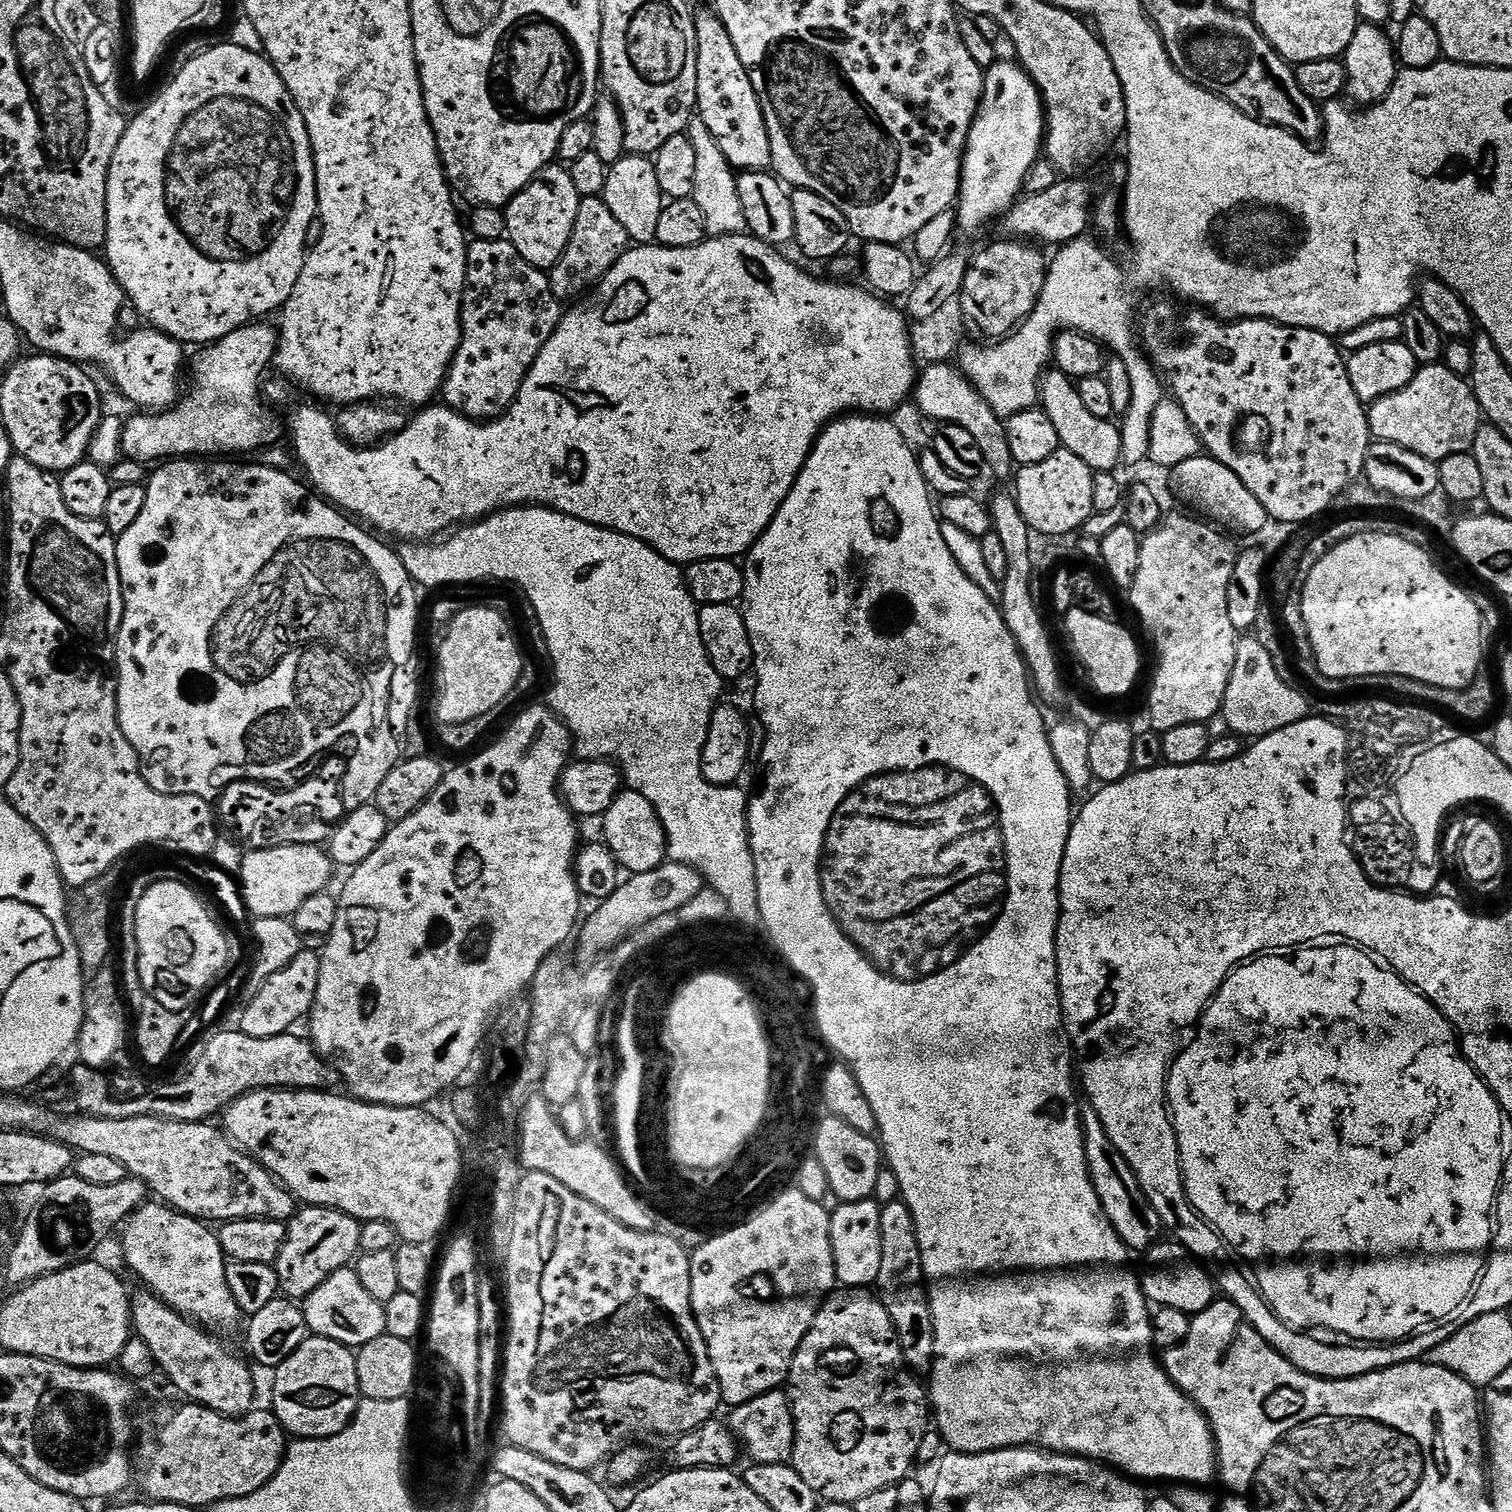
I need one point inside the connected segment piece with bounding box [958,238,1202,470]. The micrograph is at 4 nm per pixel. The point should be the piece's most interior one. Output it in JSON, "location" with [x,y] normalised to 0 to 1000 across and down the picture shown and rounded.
{"location":[717,193]}

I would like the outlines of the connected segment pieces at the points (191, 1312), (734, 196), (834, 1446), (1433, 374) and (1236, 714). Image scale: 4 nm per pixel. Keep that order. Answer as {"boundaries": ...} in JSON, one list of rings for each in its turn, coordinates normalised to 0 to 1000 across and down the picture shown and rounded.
{"boundaries":[[[[96,795],[81,810],[82,833],[85,839],[116,868],[140,880],[151,878],[160,868],[149,851],[149,831],[146,818],[136,808],[108,796]]],[[[462,78],[456,82],[454,89],[456,94],[459,94],[459,126],[457,132],[460,132],[464,138],[468,156],[489,156],[494,154],[495,145],[491,139],[491,131],[488,131],[487,114],[480,104],[480,102],[475,99],[472,89],[470,89],[470,86]]],[[[556,851],[551,854],[540,866],[540,871],[537,873],[536,880],[524,899],[520,920],[522,926],[524,927],[524,935],[526,941],[526,956],[522,968],[528,972],[528,975],[530,975],[530,978],[533,978],[533,980],[539,985],[543,993],[565,996],[567,991],[571,991],[573,988],[578,988],[578,985],[591,983],[603,974],[601,973],[603,971],[603,965],[608,962],[608,954],[611,952],[611,944],[613,942],[614,944],[615,942],[615,923],[612,916],[610,918],[605,912],[608,913],[598,901],[595,889],[593,887],[593,880],[589,874],[589,869],[586,869],[581,856],[570,852]]],[[[954,239],[937,243],[935,250],[933,250],[927,258],[922,258],[922,261],[911,263],[905,270],[905,281],[910,291],[922,292],[922,295],[930,295],[930,298],[935,298],[935,300],[940,300],[940,303],[950,306],[962,300],[973,300],[979,280],[980,273],[974,260],[973,253],[959,245]]],[[[821,420],[817,425],[816,443],[813,446],[808,466],[808,474],[812,478],[812,483],[821,488],[833,488],[863,476],[866,472],[866,468],[860,456],[859,454],[851,452],[846,447],[845,443],[843,443],[840,432],[835,429],[835,425],[831,423],[830,420]]]]}

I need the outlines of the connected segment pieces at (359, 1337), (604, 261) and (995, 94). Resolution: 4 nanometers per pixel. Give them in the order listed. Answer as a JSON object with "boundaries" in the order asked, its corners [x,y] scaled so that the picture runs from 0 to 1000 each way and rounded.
{"boundaries":[[[[232,838],[224,840],[210,851],[204,857],[200,858],[200,864],[206,883],[212,884],[229,892],[237,893],[247,888],[247,885],[255,882],[254,864],[242,854],[242,851],[237,848],[237,843]]],[[[386,130],[382,136],[382,143],[380,146],[376,161],[370,173],[364,179],[366,194],[372,200],[378,200],[386,196],[390,192],[394,191],[400,181],[405,178],[406,173],[409,173],[409,171],[411,171],[411,168],[415,167],[416,163],[417,159],[414,152],[411,152],[411,147],[409,147],[409,144],[403,142],[403,136],[401,136],[399,131]]],[[[659,41],[651,49],[651,64],[648,68],[647,75],[643,81],[640,89],[640,96],[638,100],[638,106],[635,110],[635,129],[634,137],[632,138],[634,153],[646,153],[653,147],[661,146],[664,141],[672,134],[677,127],[679,115],[681,115],[681,110],[688,105],[689,99],[692,95],[692,77],[690,66],[685,58],[685,54],[674,42],[663,42]]]]}

